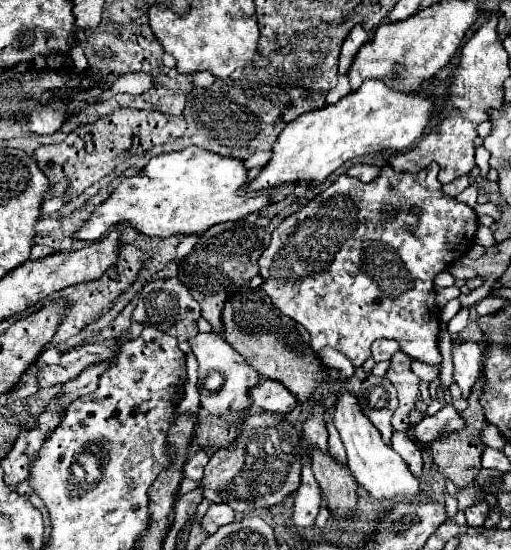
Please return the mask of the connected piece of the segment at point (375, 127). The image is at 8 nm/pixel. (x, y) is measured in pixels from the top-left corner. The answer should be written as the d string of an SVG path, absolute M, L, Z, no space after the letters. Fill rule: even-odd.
M367 80L357 92L349 92L337 104L307 112L307 114L299 116L297 120L289 122L287 128L275 140L267 166L259 172L259 176L253 182L247 184L245 192L267 192L277 186L299 184L299 182L307 182L311 188L315 188L315 186L321 186L329 174L333 174L339 166L343 166L347 160L351 160L355 156L373 154L373 152L381 152L381 150L401 152L401 150L409 148L417 138L423 136L425 128L429 126L431 112L433 112L433 98L429 98L427 94L393 92L389 86L385 86L383 80Z

